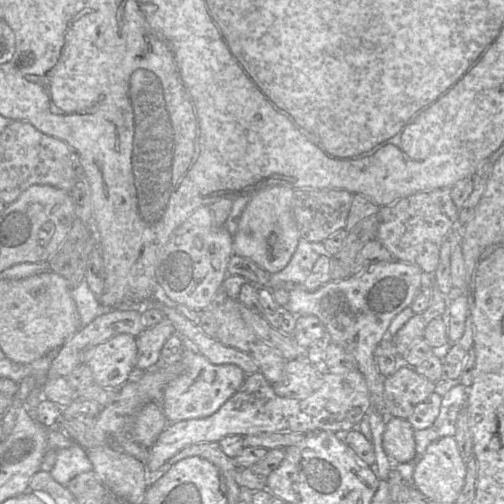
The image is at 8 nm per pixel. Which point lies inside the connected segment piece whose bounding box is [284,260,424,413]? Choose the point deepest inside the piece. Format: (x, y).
(356, 312)

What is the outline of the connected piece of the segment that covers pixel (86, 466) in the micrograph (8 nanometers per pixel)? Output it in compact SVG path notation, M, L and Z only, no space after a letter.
M74 443L67 448L57 450L55 465L49 473L56 482L67 486L69 481L75 476L90 472L92 468L87 450Z

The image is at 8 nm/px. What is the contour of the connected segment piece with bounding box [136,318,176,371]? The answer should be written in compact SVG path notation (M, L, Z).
M166 318L161 323L146 328L136 336L136 368L147 371L160 366L161 349L166 340L175 333L173 324Z

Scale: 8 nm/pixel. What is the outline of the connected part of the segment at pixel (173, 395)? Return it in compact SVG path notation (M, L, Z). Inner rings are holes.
M191 346L184 352L183 363L182 374L162 392L160 406L169 423L202 419L214 414L239 390L246 377L240 367L234 364L213 364Z

